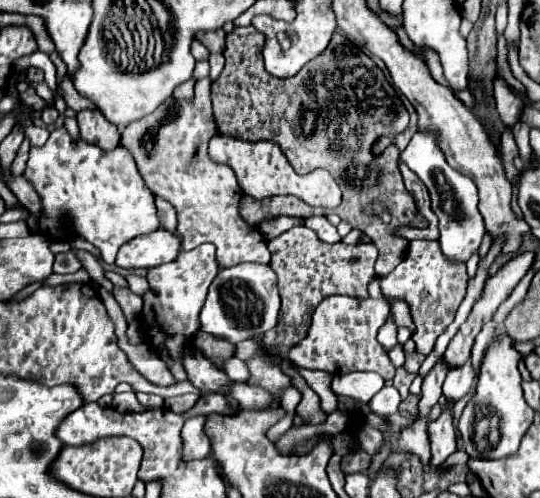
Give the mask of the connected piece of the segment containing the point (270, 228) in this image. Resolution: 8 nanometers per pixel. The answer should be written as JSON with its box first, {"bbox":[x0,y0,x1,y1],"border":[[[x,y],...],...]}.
{"bbox":[258,216,300,240],"border":[[[276,216],[276,218],[270,218],[270,220],[264,220],[260,222],[258,230],[262,232],[262,236],[266,236],[266,240],[272,240],[276,236],[280,236],[282,232],[290,230],[292,226],[296,226],[300,220],[298,218],[292,218],[292,216]]]}

